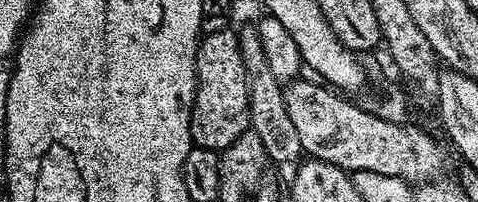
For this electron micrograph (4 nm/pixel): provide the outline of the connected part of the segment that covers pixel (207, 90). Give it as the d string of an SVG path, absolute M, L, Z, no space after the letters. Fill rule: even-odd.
M237 31L211 33L197 44L197 92L193 98L189 132L196 146L220 153L247 130L250 130L249 86L239 53Z

